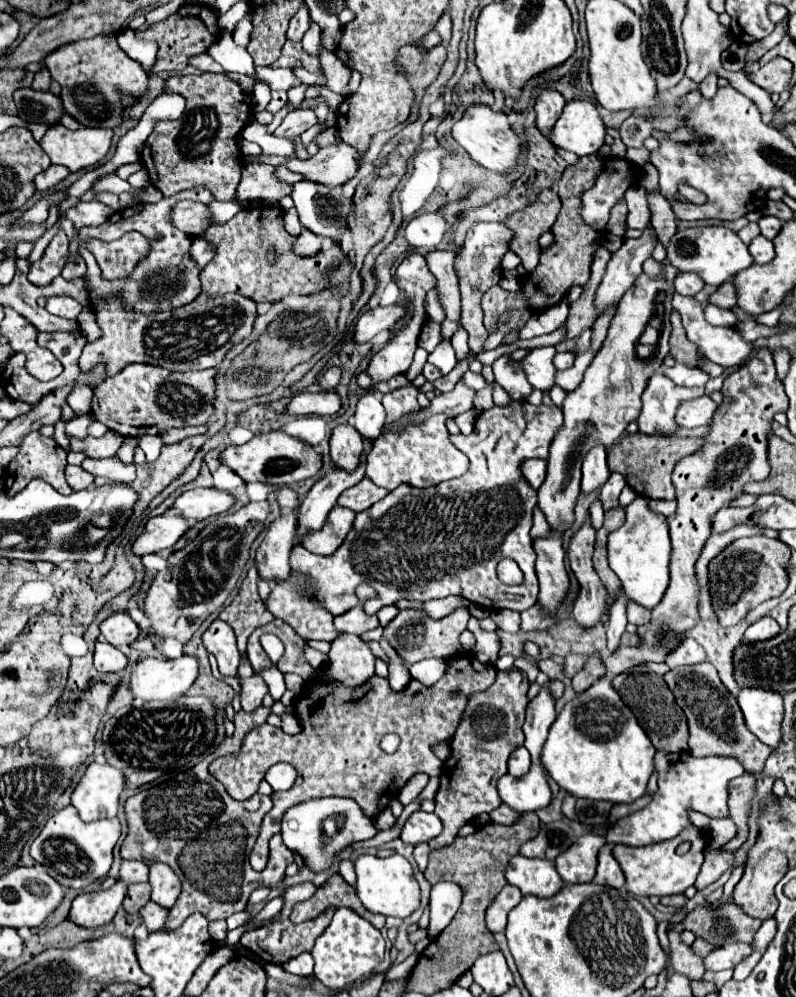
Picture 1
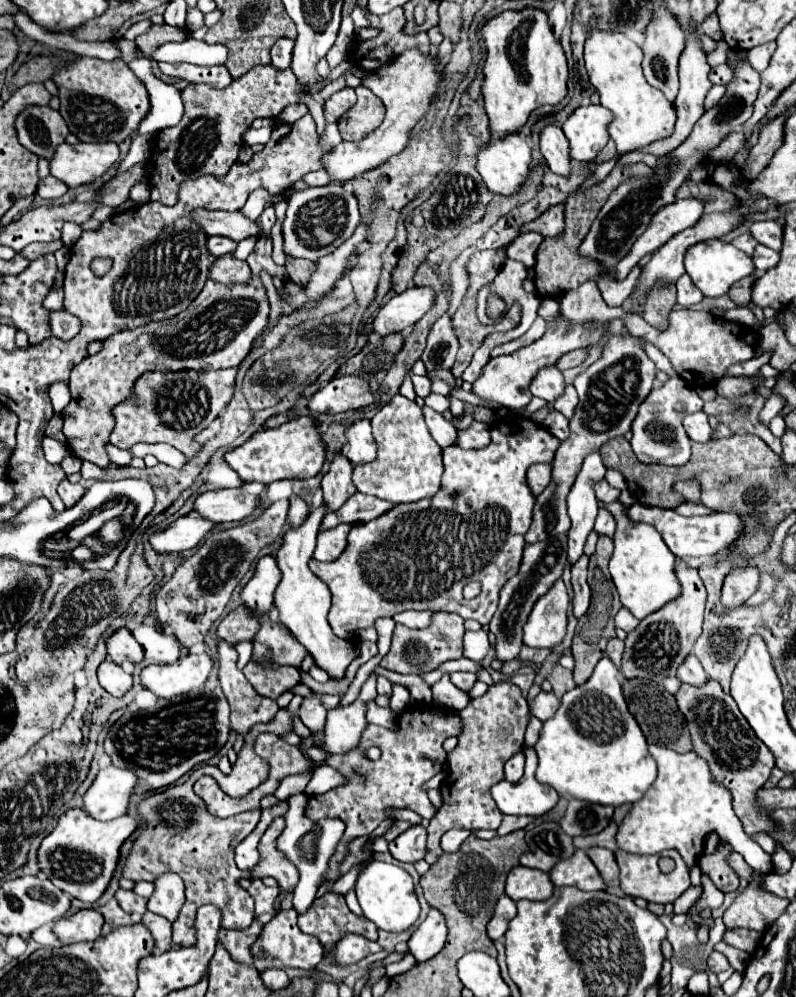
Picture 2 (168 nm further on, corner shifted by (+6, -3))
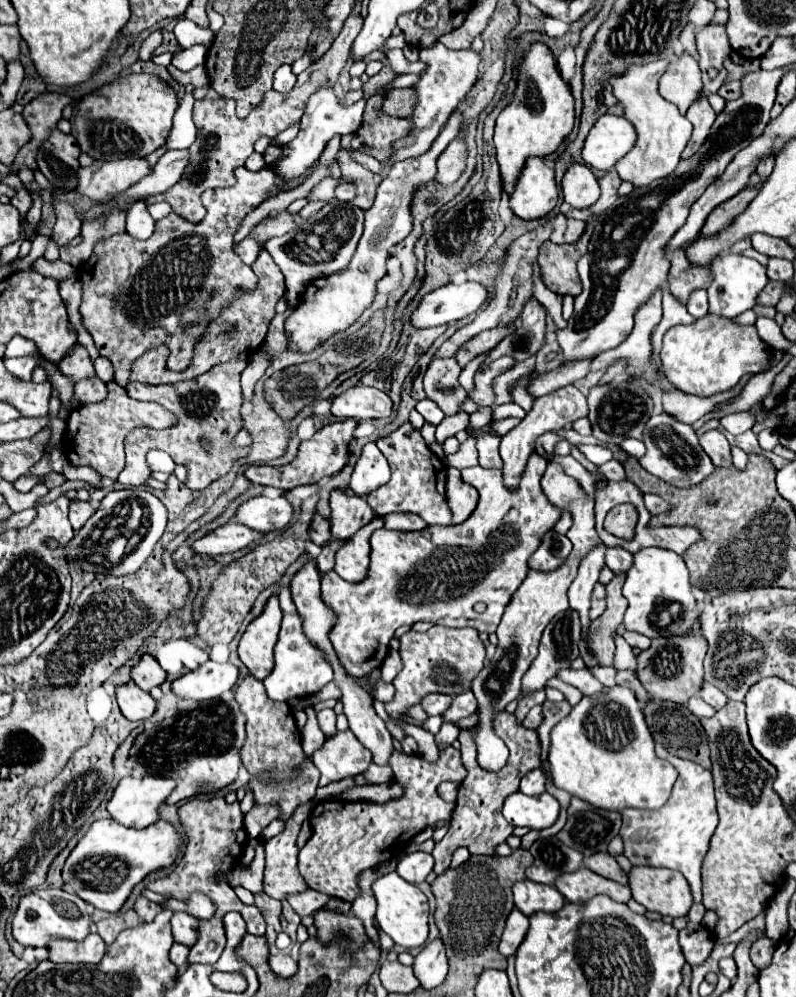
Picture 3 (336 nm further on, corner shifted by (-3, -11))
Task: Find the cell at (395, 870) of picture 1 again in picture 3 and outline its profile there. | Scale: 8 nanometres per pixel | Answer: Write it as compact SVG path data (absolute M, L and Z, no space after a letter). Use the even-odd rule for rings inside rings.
M387 873L373 883L373 893L377 899L379 925L395 941L395 945L401 945L405 949L425 945L429 935L429 925L427 925L429 903L427 897L421 893L421 889L417 885L407 883L397 873Z

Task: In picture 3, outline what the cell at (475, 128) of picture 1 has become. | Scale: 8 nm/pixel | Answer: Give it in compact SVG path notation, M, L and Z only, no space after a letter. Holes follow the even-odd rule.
M527 159L523 175L509 195L511 209L525 221L541 219L557 205L559 191L555 183L555 171L543 169L543 161L545 159Z

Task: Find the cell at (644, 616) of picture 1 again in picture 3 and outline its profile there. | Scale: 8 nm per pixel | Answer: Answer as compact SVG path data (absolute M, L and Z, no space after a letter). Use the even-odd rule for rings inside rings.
M625 631L623 637L625 637L625 641L627 641L631 647L637 647L637 649L641 649L641 651L643 651L647 645L651 645L651 639L647 639L645 635L639 635L639 633Z

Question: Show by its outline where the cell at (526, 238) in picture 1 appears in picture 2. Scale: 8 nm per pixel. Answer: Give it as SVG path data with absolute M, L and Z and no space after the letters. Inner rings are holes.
M558 203L558 205L552 205L550 209L546 209L540 217L536 217L534 221L528 221L522 225L520 229L520 235L524 233L530 233L530 231L536 231L544 237L554 237L558 235L562 229L564 229L564 205Z

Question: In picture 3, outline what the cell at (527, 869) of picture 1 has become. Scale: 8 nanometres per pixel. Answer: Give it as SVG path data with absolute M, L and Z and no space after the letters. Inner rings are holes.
M529 879L515 883L513 895L515 895L515 907L527 917L537 911L555 913L565 905L563 895L555 887L539 885Z

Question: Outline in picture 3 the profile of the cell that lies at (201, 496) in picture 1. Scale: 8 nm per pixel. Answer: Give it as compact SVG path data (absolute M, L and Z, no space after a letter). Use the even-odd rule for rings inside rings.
M253 497L243 503L235 515L237 523L243 523L251 529L269 533L281 531L291 523L293 507L285 497L269 499L269 497Z

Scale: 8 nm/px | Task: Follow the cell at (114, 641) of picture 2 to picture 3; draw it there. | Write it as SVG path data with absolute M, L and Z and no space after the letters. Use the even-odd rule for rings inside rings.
M143 655L141 661L133 667L131 677L133 677L133 681L135 681L143 691L149 693L153 687L159 687L159 685L165 681L167 673L161 669L161 665L159 665L151 655Z

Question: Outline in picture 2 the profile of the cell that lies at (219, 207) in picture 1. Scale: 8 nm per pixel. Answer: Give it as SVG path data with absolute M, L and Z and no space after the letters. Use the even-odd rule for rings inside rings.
M300 181L300 183L294 183L294 189L286 191L286 195L280 195L280 197L272 197L272 195L268 195L266 191L254 191L254 193L248 197L248 203L242 207L242 213L244 213L248 219L256 221L256 219L260 217L262 209L264 209L266 201L272 201L272 203L276 203L276 201L280 201L280 199L288 199L288 195L290 195L292 191L296 191L296 189L302 189L302 187L308 187L308 185L306 185L304 181Z

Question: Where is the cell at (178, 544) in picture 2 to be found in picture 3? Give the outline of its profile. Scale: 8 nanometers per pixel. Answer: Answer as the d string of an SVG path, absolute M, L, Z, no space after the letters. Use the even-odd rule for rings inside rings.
M227 523L219 529L215 529L213 533L209 533L207 537L199 539L193 543L193 549L199 555L221 555L221 553L235 553L241 551L245 547L249 547L251 543L259 543L263 539L265 533L255 531L251 527L245 527L241 523Z

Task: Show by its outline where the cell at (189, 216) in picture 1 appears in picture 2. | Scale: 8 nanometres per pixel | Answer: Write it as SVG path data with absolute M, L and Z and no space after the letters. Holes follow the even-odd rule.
M194 209L190 215L192 223L196 223L206 235L222 235L234 241L240 241L250 235L260 235L260 229L254 221L246 219L240 211L208 211Z

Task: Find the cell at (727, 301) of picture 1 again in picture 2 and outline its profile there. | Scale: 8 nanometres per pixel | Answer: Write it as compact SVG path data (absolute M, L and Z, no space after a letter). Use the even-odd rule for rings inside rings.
M750 275L750 277L744 277L740 279L738 283L734 283L728 291L728 297L736 303L736 305L748 305L750 303L750 285L752 281L756 279L756 275Z

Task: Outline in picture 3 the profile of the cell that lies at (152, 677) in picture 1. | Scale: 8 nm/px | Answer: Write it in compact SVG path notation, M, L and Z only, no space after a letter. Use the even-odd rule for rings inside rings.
M207 661L205 665L189 671L173 681L173 693L183 699L203 701L217 699L221 693L231 691L239 679L239 669L231 663Z

